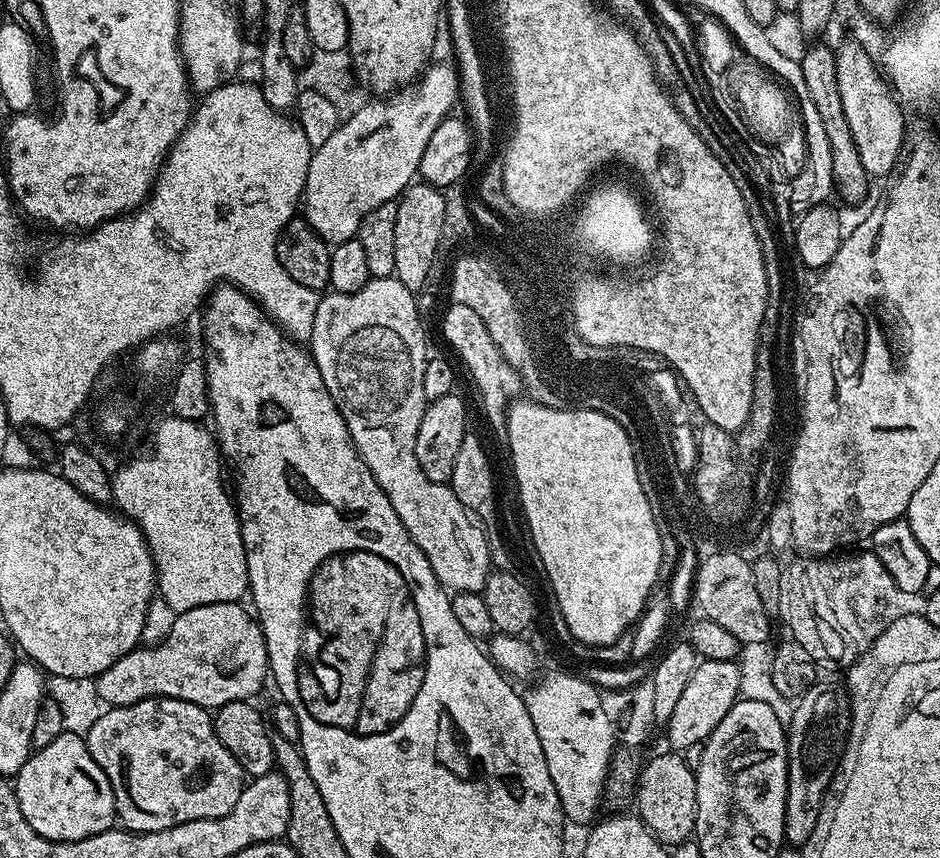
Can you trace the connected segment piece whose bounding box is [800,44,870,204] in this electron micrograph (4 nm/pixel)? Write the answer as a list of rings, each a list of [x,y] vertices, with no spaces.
[[[824,44],[809,45],[800,59],[800,69],[805,79],[810,98],[817,107],[818,114],[822,117],[827,138],[832,150],[831,161],[834,162],[832,179],[839,194],[848,202],[854,204],[862,201],[868,192],[870,177],[865,167],[862,166],[857,147],[854,146],[850,126],[846,123],[846,116],[842,109],[842,96],[838,89],[837,60],[833,47]]]

